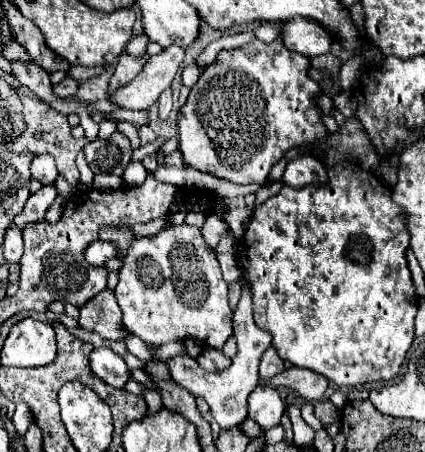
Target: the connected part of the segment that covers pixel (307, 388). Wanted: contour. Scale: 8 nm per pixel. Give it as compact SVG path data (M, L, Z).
M291 366L271 380L261 380L261 384L269 384L269 386L275 386L275 388L287 386L287 388L295 390L307 402L321 400L321 376L311 372L311 370L305 370L305 368Z

